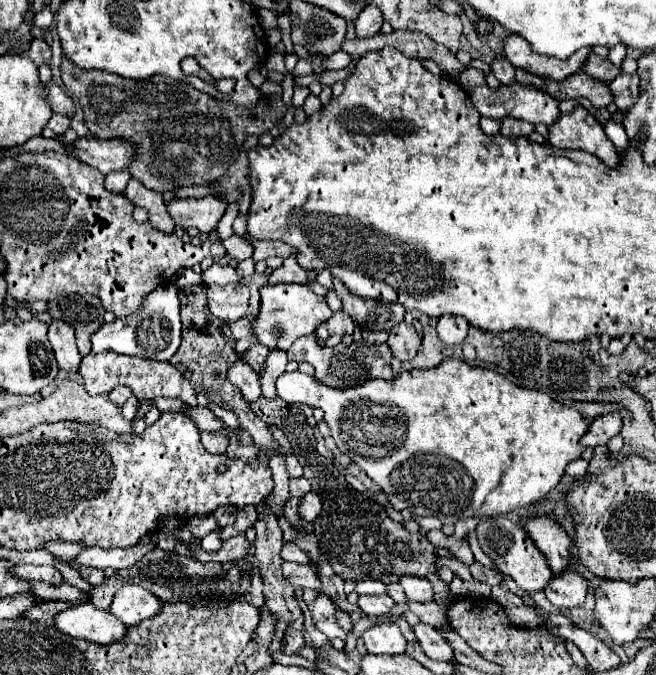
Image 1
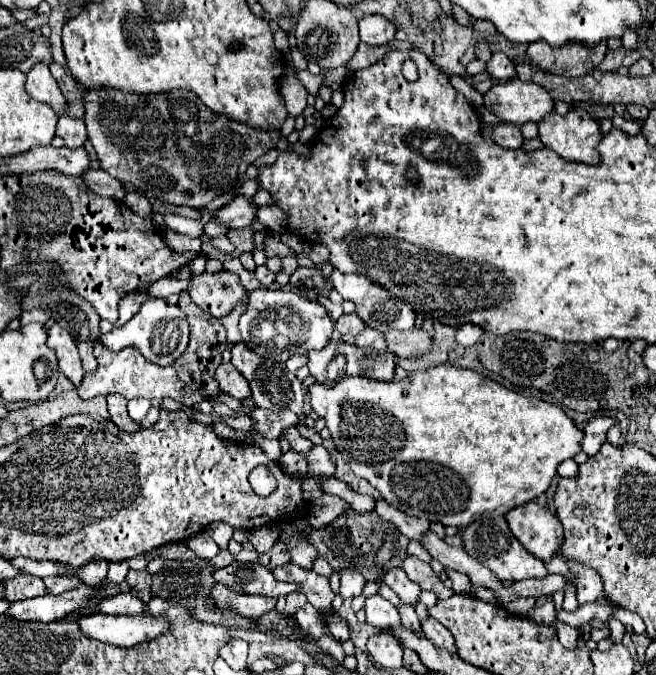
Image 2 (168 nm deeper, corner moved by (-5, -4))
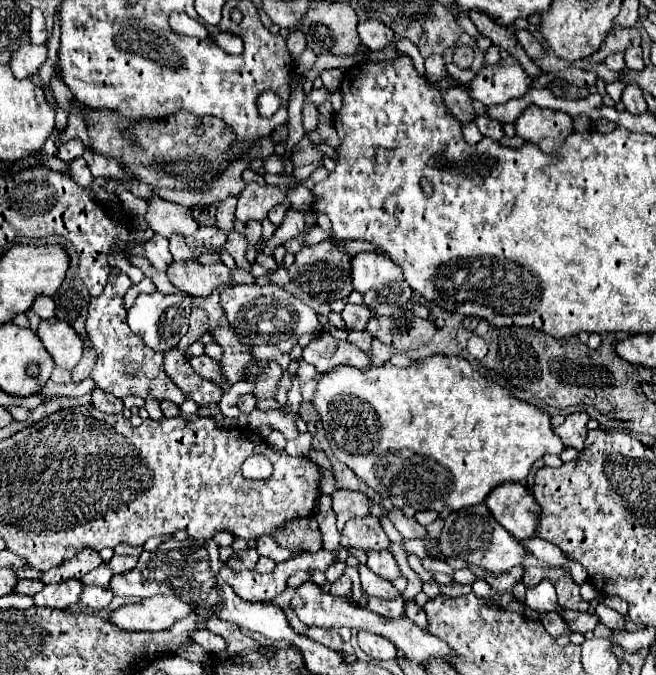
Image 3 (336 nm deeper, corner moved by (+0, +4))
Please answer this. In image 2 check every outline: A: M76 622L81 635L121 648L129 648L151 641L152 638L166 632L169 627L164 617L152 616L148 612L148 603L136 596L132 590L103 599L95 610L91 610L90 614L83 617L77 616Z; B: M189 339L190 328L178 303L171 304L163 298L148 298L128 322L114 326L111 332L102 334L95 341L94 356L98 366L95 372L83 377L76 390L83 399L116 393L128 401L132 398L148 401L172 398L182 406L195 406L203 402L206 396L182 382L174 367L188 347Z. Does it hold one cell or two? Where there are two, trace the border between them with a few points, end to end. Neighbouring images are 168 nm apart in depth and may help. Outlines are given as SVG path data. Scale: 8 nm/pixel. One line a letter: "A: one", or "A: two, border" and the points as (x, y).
A: two, border (95, 610), (109, 614), (129, 615), (142, 614), (147, 611)
B: two, border (98, 341), (110, 351), (132, 346), (150, 361), (159, 365), (173, 365)

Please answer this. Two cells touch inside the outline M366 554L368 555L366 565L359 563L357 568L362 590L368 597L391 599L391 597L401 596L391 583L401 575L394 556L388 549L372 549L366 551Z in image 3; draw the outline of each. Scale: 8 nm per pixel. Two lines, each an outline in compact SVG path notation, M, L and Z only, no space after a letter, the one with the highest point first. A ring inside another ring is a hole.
M372 549L366 551L366 554L368 555L366 567L375 572L376 575L382 577L382 579L392 581L401 575L400 568L398 568L394 556L392 556L388 549Z
M359 563L357 570L360 573L361 588L368 597L391 599L391 597L401 596L401 593L394 588L395 586L392 585L391 581L382 579L382 577L368 569L366 565Z

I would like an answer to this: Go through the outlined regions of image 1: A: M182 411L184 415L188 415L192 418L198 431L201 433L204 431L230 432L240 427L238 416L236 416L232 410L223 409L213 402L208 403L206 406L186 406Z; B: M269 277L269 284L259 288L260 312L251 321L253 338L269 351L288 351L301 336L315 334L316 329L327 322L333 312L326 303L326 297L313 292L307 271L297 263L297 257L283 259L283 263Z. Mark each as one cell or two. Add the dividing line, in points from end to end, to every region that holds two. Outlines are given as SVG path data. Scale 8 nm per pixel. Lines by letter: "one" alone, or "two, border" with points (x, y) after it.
A: two, border (208, 405), (217, 418), (226, 430)
B: two, border (308, 283), (281, 282), (269, 284)

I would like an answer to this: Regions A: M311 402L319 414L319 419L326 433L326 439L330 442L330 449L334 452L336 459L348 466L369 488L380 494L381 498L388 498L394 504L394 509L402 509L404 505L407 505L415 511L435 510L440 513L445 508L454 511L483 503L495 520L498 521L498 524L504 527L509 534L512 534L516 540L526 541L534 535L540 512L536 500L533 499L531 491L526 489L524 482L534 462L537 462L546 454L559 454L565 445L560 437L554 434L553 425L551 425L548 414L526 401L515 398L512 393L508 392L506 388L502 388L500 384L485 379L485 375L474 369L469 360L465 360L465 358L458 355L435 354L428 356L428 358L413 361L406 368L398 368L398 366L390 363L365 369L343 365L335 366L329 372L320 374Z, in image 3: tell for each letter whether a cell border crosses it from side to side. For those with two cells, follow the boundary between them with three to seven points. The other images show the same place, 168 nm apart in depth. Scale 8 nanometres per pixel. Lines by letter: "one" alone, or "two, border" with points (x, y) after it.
A: two, border (523, 483), (520, 481), (503, 481), (489, 492), (484, 502)

